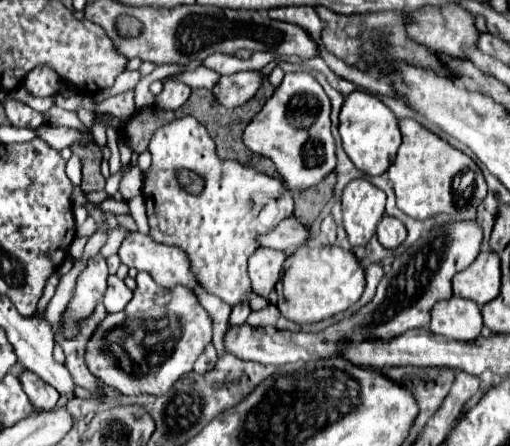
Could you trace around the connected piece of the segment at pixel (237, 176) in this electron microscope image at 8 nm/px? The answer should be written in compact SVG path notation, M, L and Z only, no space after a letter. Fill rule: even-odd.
M190 115L162 125L154 133L148 151L152 153L152 165L148 171L144 171L144 187L142 187L144 195L142 197L146 203L150 237L158 243L182 247L190 257L192 271L198 277L200 285L208 293L218 295L230 307L238 305L244 299L250 299L252 287L250 287L250 279L246 271L246 261L256 249L260 249L258 237L272 231L282 219L294 213L292 193L286 191L280 179L274 179L262 171L256 171L254 167L244 167L236 163L228 165L226 161L220 161L214 151L214 141L206 139L206 127L196 117L190 117ZM176 169L190 169L202 175L206 181L204 191L200 195L188 195L177 177L174 177Z

